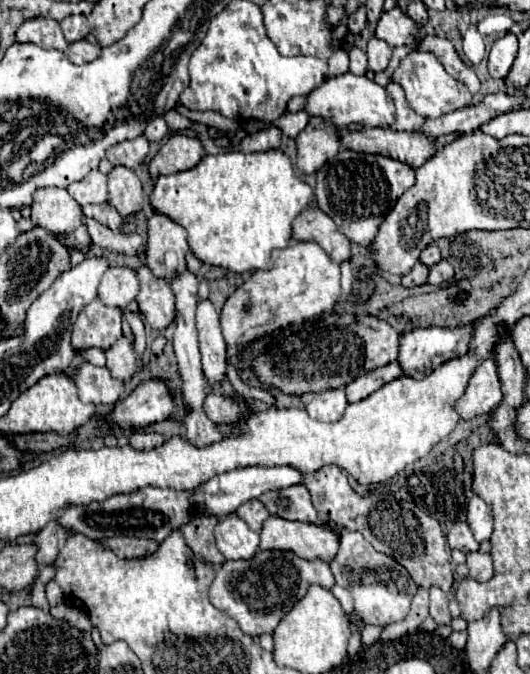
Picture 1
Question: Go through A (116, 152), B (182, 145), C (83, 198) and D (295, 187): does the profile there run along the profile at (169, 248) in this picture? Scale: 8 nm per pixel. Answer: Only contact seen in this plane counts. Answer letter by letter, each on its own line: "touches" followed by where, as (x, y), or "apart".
A: apart
B: apart
C: apart
D: touches (177, 224)

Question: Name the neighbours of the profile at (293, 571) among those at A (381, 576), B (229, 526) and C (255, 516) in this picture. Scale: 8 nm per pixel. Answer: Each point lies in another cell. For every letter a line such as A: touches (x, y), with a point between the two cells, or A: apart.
A: touches (332, 573)
B: touches (242, 558)
C: apart

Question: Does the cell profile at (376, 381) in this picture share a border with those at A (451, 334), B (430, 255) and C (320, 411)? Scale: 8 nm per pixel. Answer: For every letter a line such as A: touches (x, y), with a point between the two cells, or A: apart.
A: touches (400, 366)
B: apart
C: touches (346, 394)

